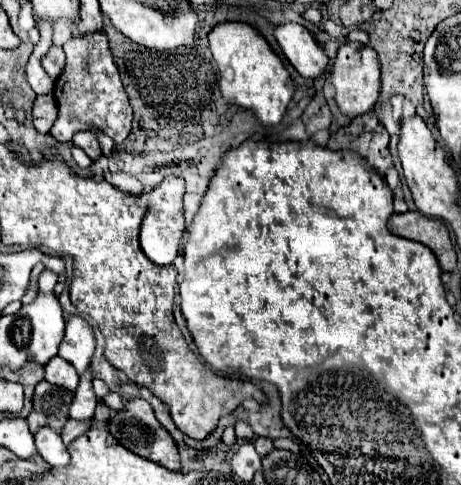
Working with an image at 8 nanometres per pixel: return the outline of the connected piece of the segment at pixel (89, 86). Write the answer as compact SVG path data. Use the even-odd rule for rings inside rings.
M95 32L85 36L83 40L71 38L63 46L63 50L67 54L67 62L53 90L53 96L59 106L59 118L51 128L51 136L59 142L71 142L73 136L81 130L99 130L101 134L121 144L131 132L133 110L127 92L121 84L119 70L113 62L107 36L103 32Z

